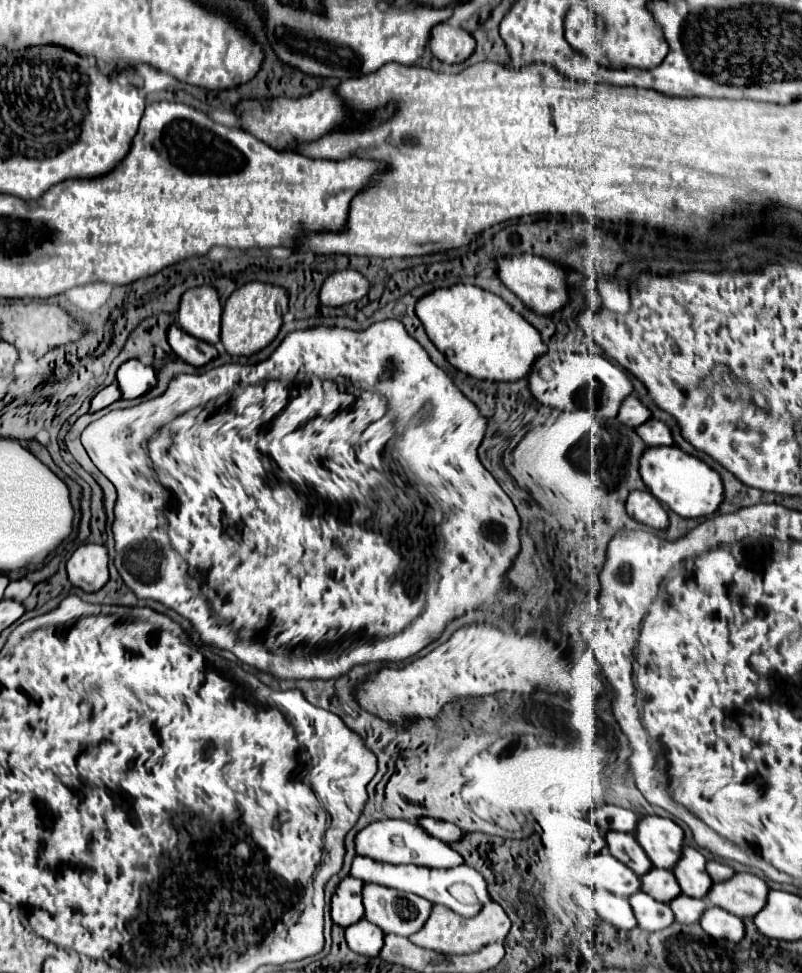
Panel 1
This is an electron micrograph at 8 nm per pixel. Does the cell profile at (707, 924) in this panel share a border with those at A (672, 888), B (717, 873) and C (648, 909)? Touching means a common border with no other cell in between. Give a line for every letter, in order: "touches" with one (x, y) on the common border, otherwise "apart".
A: apart
B: apart
C: apart

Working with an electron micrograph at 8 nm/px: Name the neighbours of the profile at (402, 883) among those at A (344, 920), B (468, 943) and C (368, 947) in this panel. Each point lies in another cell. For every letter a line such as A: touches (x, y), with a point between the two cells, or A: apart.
A: touches (357, 878)
B: touches (460, 914)
C: apart

